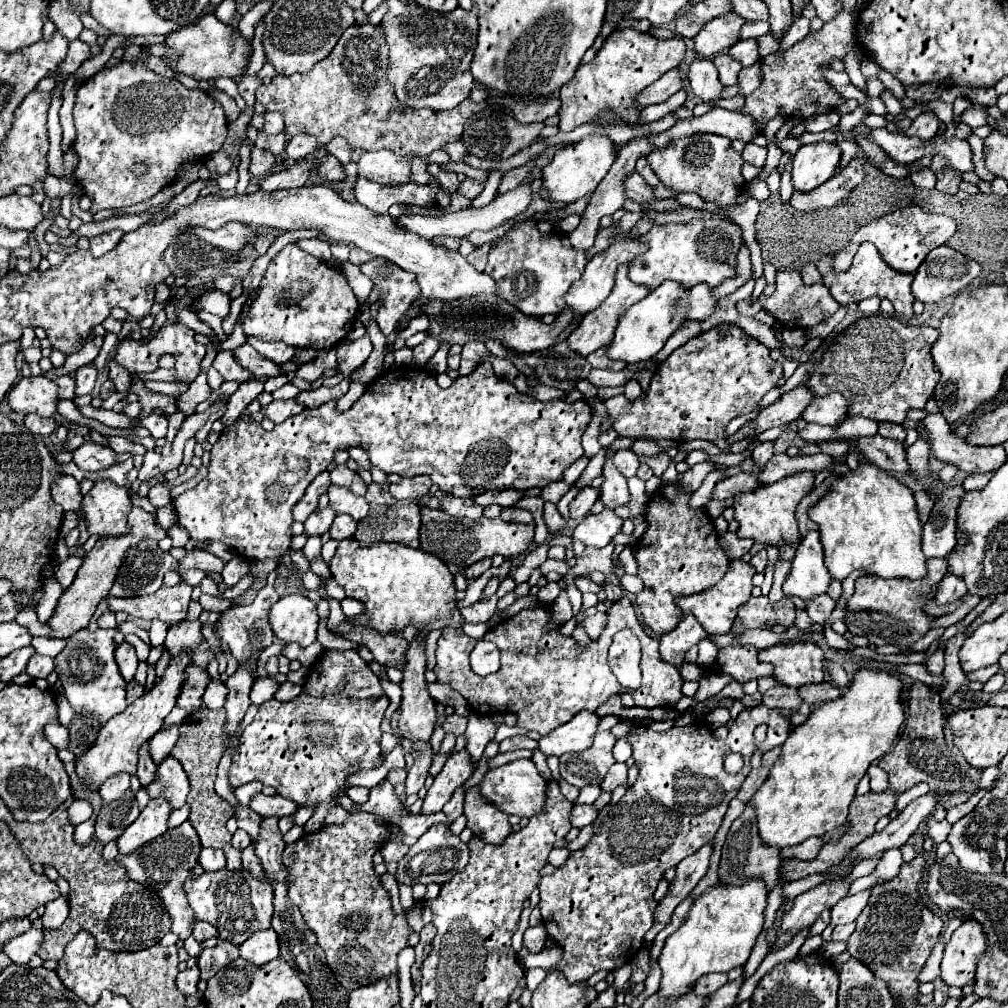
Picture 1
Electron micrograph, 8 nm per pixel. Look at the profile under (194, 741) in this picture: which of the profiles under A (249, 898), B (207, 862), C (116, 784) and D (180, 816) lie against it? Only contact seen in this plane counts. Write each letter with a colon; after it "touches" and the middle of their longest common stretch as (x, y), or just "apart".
A: touches (232, 869)
B: touches (220, 850)
C: apart
D: touches (189, 810)

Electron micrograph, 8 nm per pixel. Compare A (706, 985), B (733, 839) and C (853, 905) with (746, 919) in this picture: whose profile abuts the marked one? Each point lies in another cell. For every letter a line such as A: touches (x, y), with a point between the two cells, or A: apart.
A: touches (708, 973)
B: touches (747, 880)
C: apart

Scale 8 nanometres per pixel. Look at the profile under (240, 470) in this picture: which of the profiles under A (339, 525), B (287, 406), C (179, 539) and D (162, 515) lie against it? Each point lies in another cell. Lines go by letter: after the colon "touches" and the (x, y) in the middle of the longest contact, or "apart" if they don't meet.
A: apart
B: touches (290, 417)
C: touches (185, 529)
D: touches (175, 512)

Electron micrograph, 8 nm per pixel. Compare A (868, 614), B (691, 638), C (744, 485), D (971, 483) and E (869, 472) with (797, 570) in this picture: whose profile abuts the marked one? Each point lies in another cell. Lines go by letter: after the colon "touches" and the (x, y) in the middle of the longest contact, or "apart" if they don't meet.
A: apart
B: apart
C: apart
D: apart
E: touches (823, 555)

